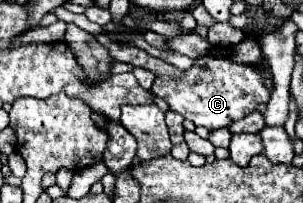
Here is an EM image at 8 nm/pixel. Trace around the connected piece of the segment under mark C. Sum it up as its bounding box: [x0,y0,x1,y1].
[152,54,270,130]

